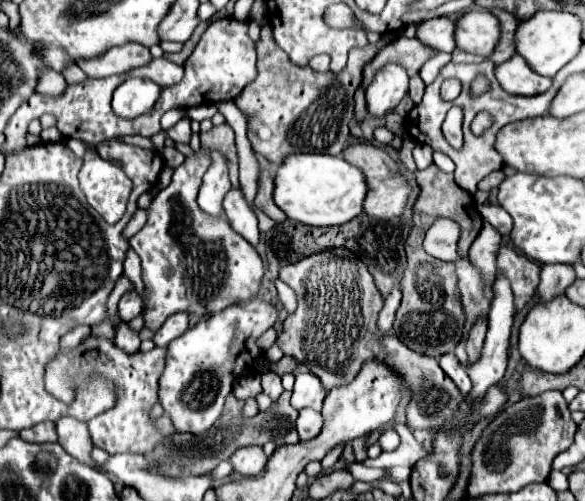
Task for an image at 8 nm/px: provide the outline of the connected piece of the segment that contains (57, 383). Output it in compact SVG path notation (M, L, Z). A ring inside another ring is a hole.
M89 336L85 338L77 348L61 348L57 356L45 366L45 388L49 394L53 394L57 400L71 404L73 390L79 380L89 376L91 372L103 372L111 376L111 380L117 384L119 400L115 408L109 412L95 416L87 422L91 440L97 448L103 448L109 454L117 452L139 452L147 454L155 450L155 444L163 444L165 436L163 432L153 424L151 408L157 402L157 380L163 374L165 368L165 348L153 348L151 352L123 352L113 342Z

